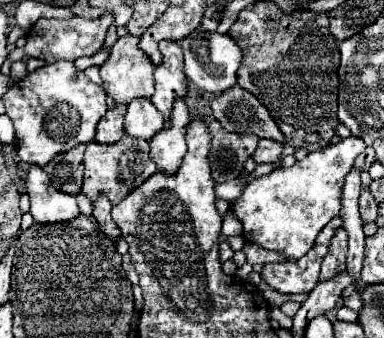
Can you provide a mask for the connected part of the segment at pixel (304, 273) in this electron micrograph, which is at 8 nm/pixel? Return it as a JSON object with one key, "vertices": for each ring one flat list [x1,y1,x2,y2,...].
{"vertices":[[315,244,299,260,264,265,261,276,272,289,281,293,307,294,313,290,313,284,319,280,319,268,325,252,327,246]]}

